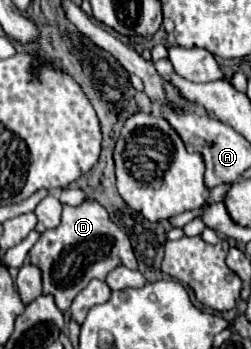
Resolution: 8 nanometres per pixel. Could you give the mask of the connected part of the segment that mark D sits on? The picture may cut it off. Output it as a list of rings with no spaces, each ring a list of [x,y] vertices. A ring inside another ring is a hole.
[[[92,200],[80,206],[64,206],[58,228],[44,232],[30,250],[30,262],[42,270],[44,294],[52,294],[62,312],[66,312],[76,294],[86,288],[92,278],[104,280],[110,270],[124,264],[130,270],[138,268],[128,236],[108,218],[108,212]]]

